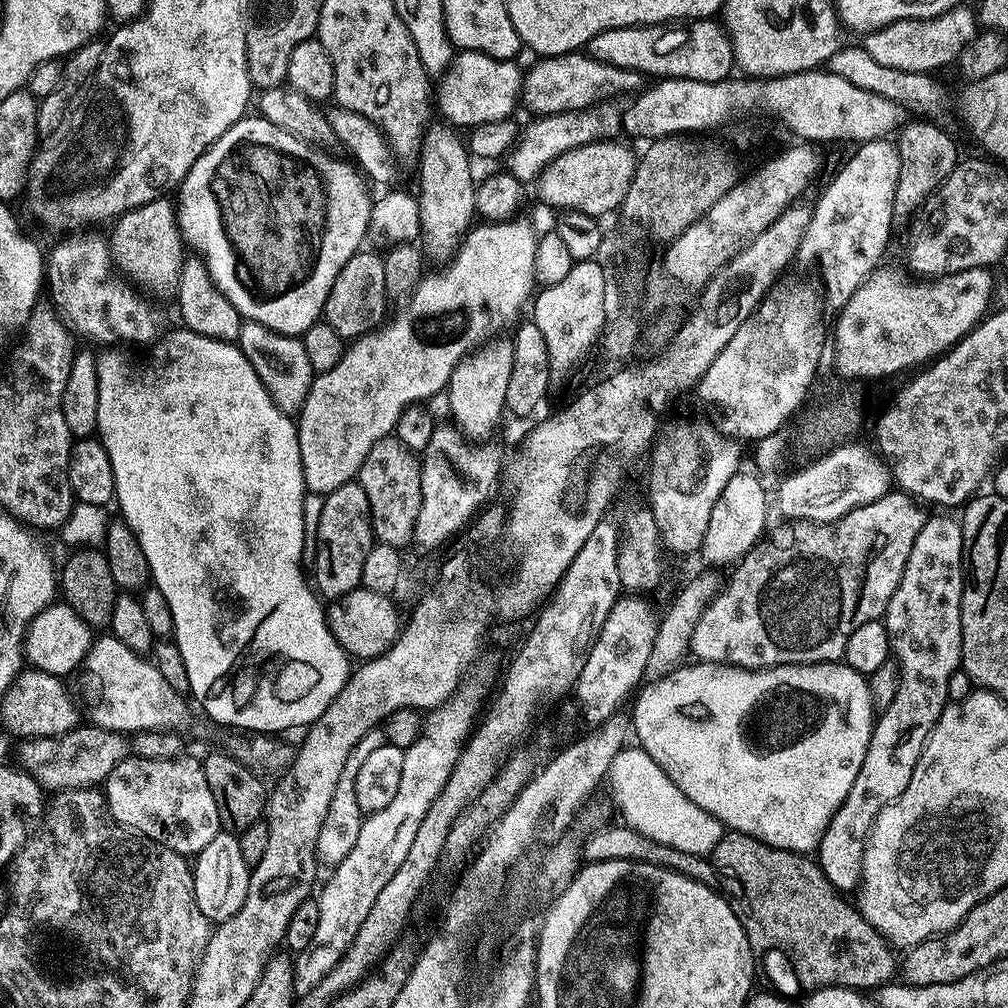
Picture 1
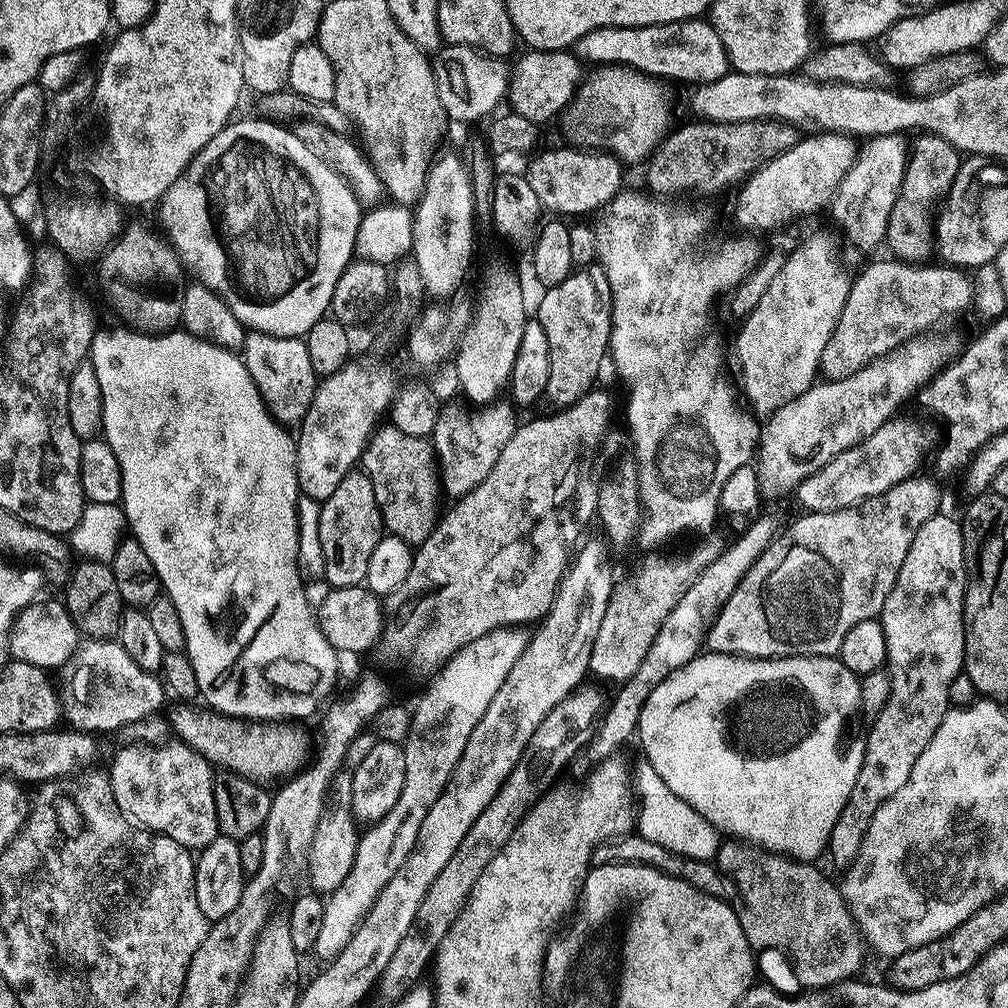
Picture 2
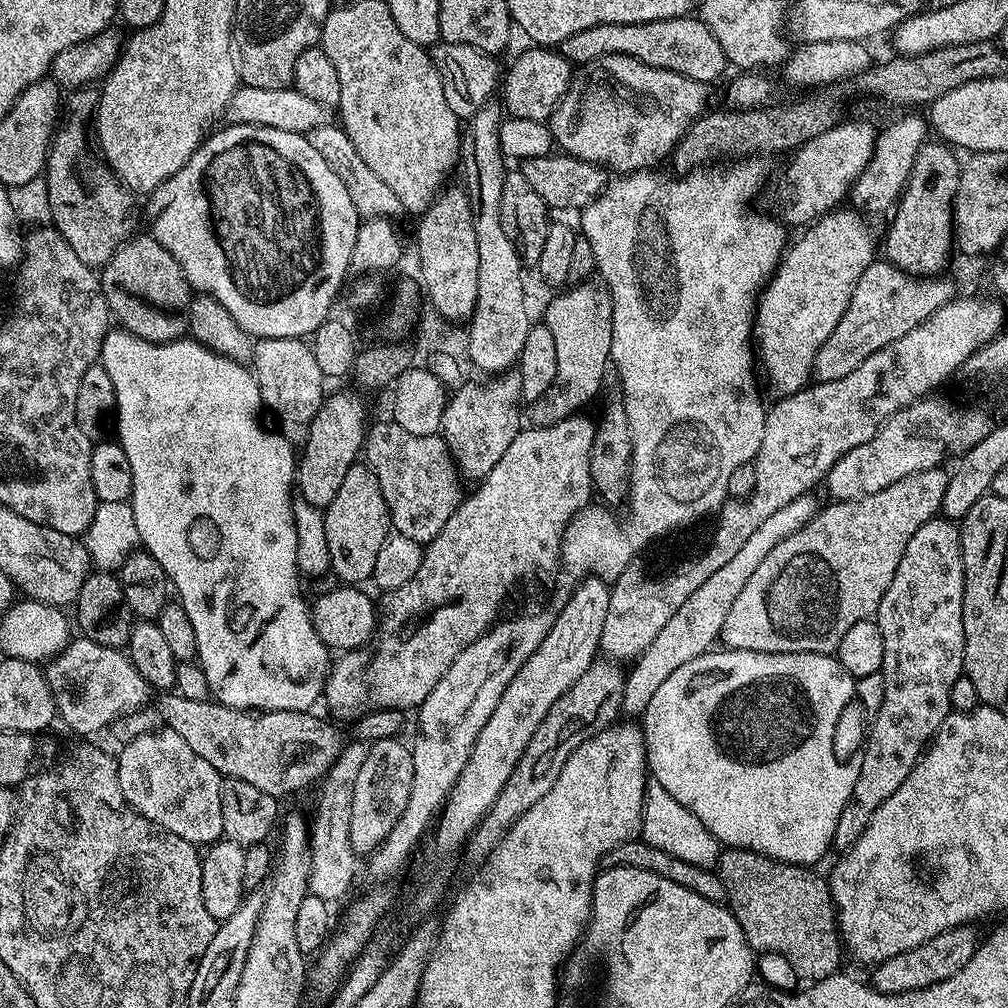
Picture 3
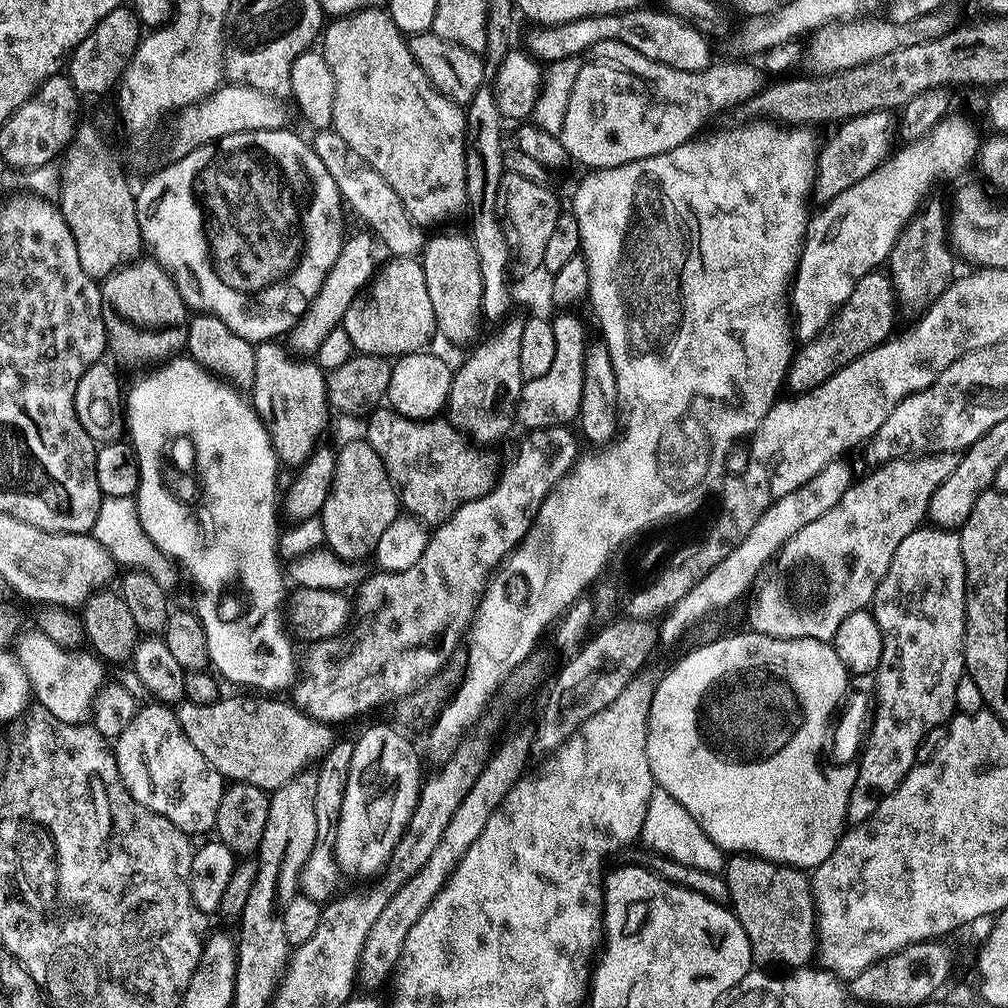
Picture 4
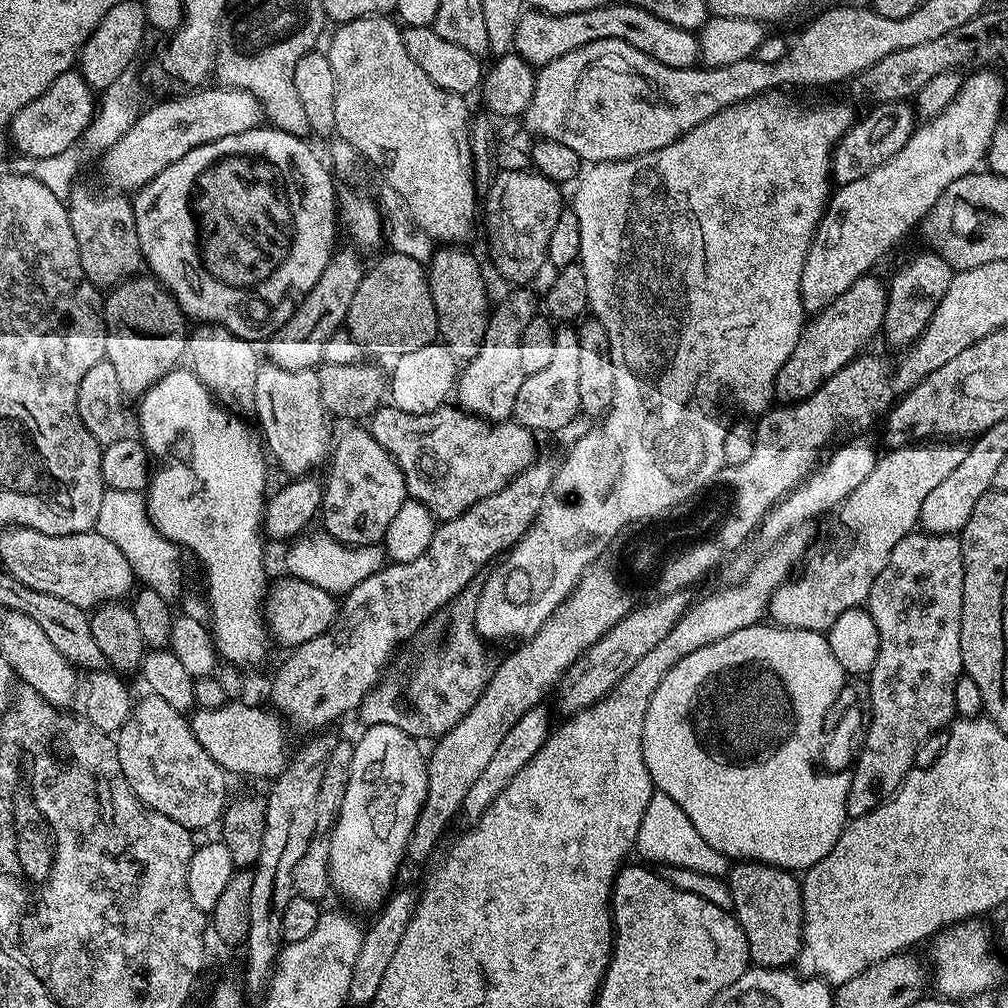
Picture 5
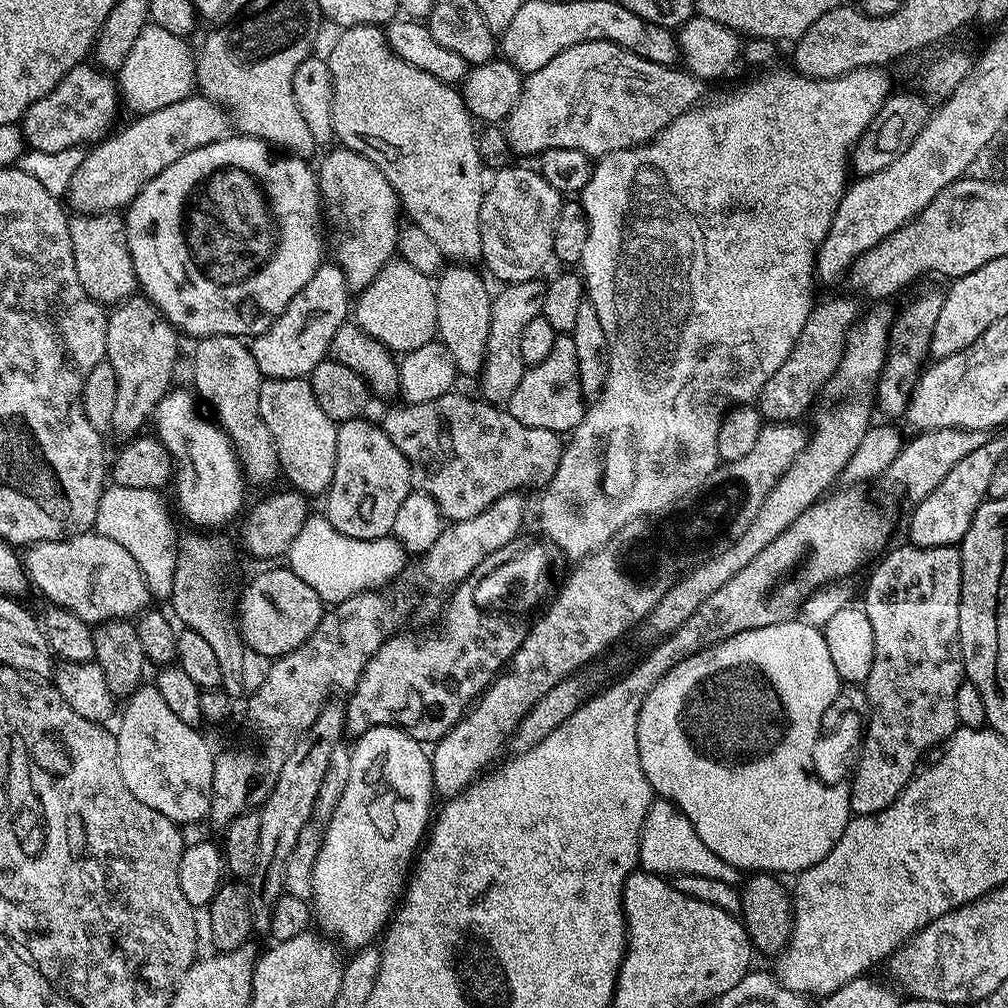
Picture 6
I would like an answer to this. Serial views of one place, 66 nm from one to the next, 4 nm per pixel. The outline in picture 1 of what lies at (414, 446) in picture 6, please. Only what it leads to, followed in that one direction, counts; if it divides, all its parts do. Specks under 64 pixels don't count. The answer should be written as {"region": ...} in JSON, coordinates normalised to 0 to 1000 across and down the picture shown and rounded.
{"region":[[[376,437],[367,450],[363,450],[363,458],[359,458],[355,478],[359,486],[363,486],[363,498],[367,498],[370,533],[383,542],[404,545],[404,540],[410,539],[411,522],[415,506],[419,502],[419,474],[414,455],[406,450],[396,437]]]}

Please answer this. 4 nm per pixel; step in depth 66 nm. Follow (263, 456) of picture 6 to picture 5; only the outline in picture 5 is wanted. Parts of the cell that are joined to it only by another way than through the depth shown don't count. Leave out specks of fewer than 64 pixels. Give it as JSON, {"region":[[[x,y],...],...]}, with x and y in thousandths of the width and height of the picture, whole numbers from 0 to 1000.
{"region":[[[199,320],[189,326],[185,357],[195,375],[215,394],[221,395],[227,402],[235,401],[238,405],[249,406],[254,399],[252,383],[256,380],[256,367],[260,360],[260,354],[254,350],[254,345],[255,342],[251,338],[224,327],[219,321]]]}

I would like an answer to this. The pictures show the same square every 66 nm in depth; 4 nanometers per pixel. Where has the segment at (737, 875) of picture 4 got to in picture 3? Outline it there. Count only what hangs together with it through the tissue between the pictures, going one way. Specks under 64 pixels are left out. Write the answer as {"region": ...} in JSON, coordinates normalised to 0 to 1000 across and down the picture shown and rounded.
{"region":[[[742,841],[717,842],[711,852],[711,865],[722,883],[722,897],[747,945],[772,945],[782,950],[793,971],[809,974],[828,967],[834,960],[837,938],[832,928],[831,906],[820,872],[799,858],[776,856]]]}

